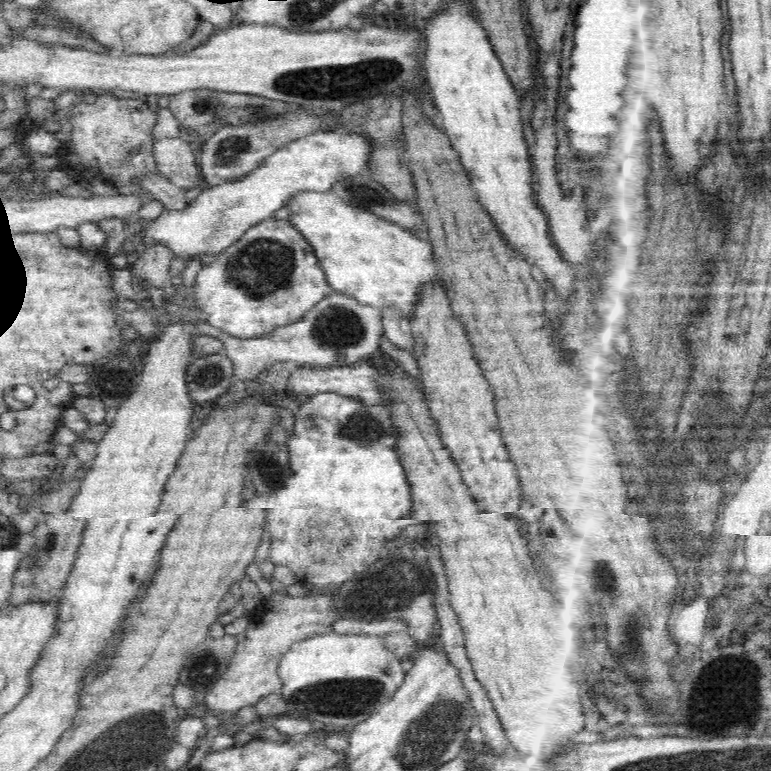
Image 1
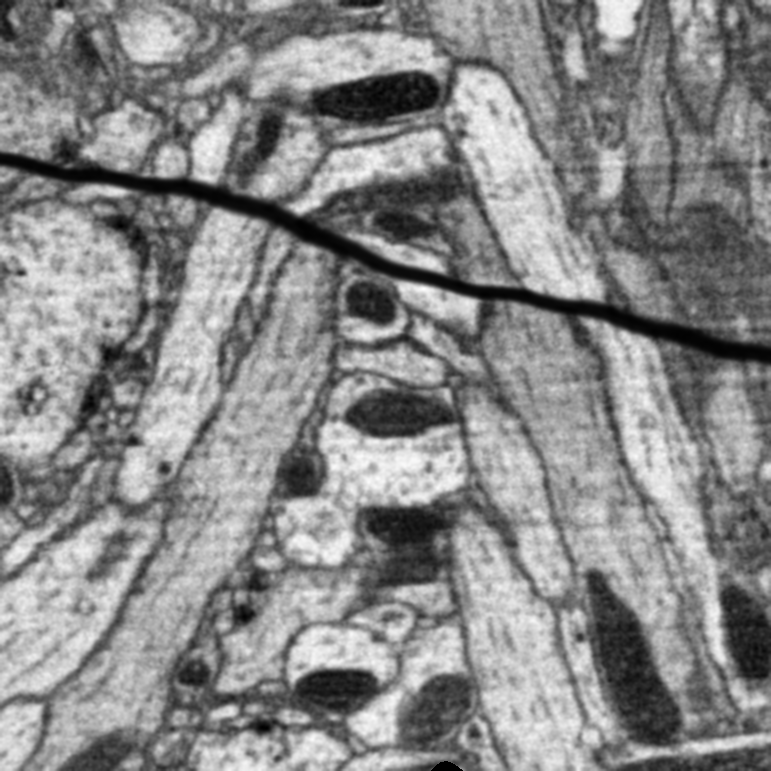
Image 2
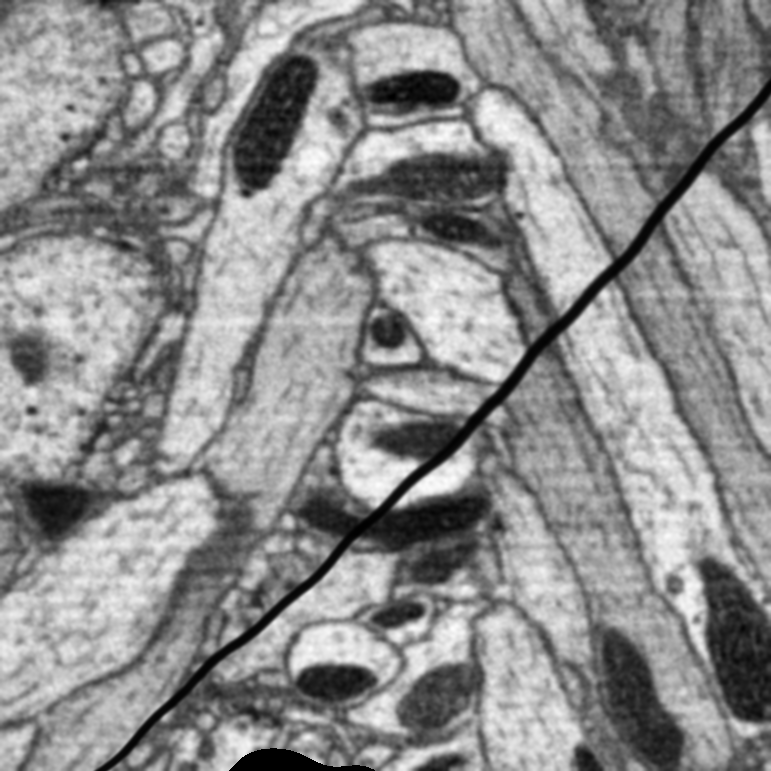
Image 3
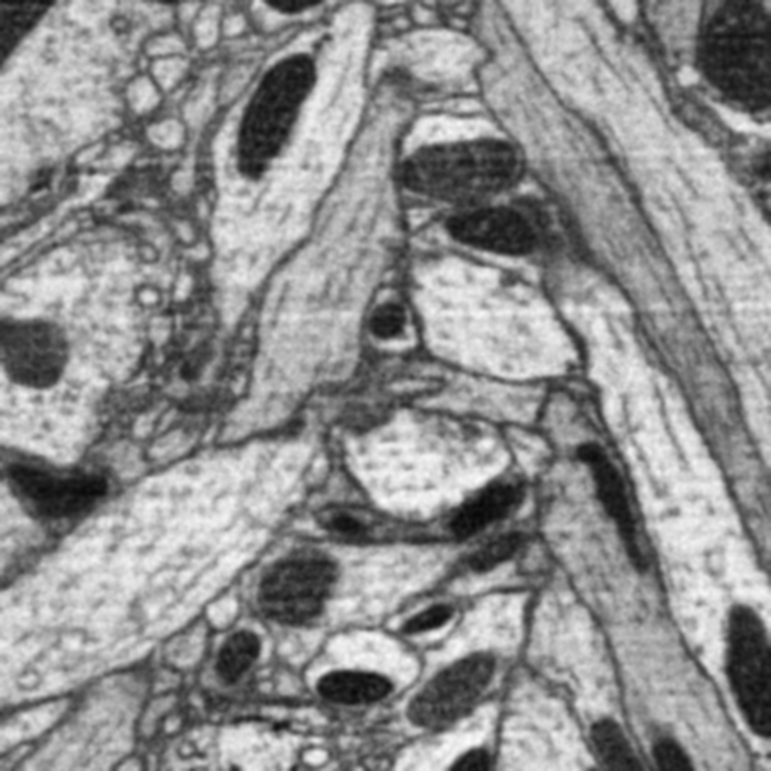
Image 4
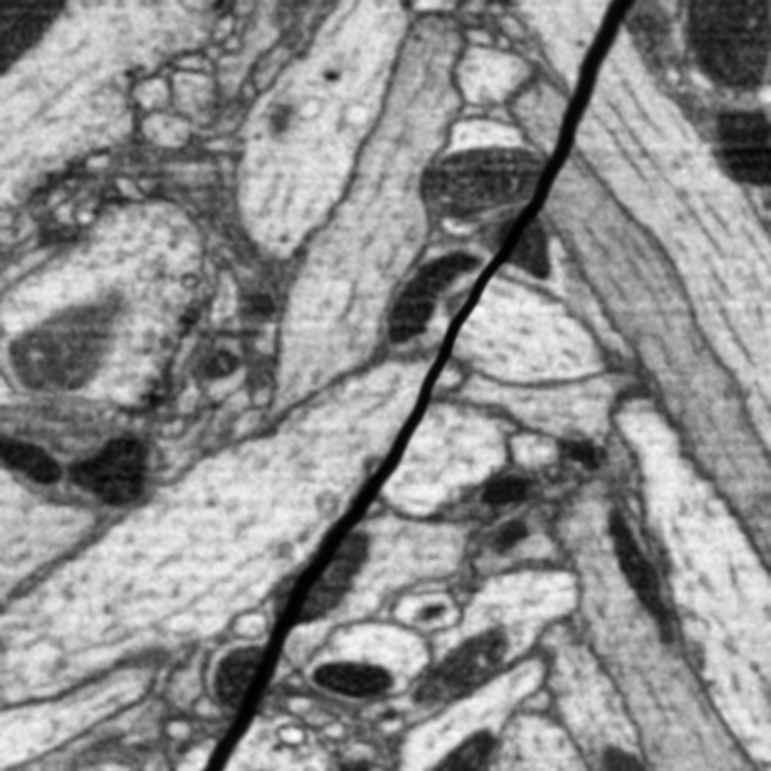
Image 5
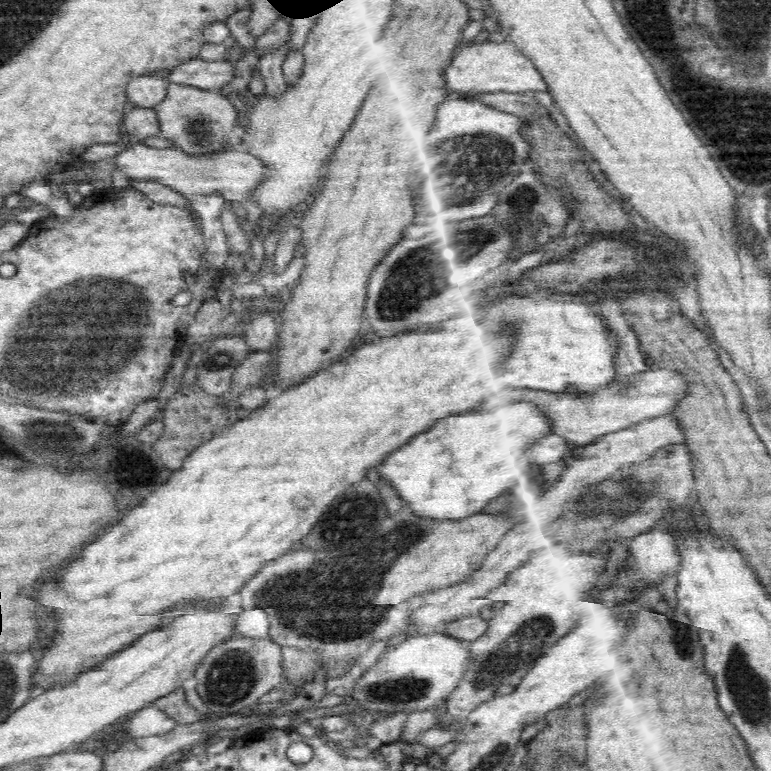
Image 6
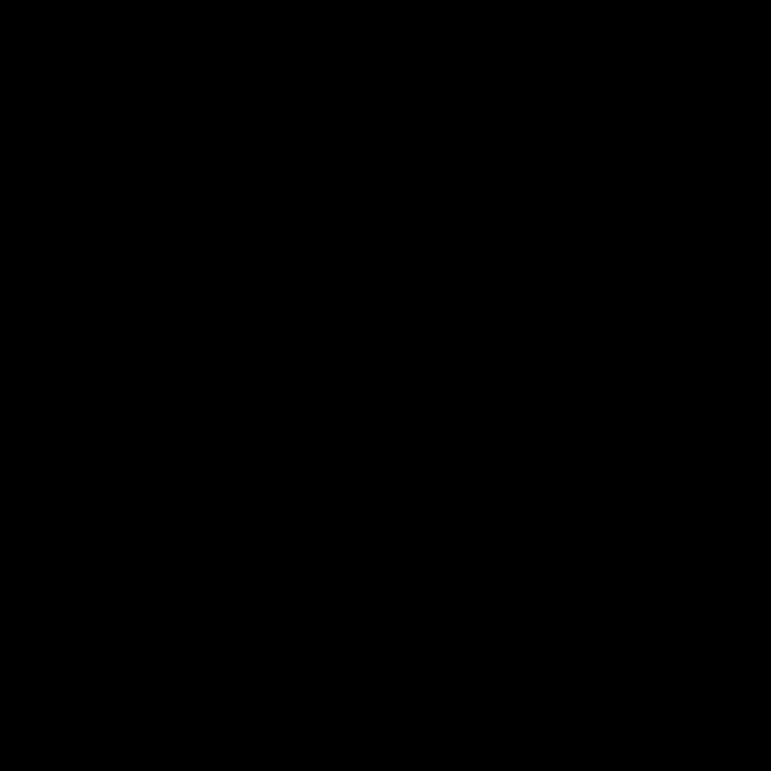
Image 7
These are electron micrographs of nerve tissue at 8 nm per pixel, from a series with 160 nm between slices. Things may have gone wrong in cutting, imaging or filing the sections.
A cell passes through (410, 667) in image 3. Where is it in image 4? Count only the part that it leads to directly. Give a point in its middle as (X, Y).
(457, 676)

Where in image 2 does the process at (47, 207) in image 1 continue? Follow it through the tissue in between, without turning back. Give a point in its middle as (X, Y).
(212, 146)

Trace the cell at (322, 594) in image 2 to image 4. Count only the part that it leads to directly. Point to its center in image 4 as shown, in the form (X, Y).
(302, 589)

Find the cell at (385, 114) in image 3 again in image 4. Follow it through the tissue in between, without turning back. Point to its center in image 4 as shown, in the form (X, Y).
(464, 105)

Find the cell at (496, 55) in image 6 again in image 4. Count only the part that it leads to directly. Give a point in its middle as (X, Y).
(434, 63)

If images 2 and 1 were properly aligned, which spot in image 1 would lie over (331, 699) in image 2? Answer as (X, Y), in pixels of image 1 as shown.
(341, 709)

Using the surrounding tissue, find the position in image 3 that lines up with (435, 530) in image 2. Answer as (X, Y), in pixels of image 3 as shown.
(424, 529)

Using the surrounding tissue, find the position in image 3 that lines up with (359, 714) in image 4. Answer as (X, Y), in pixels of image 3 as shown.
(352, 707)

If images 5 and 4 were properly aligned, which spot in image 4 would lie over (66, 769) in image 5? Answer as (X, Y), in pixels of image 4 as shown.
(54, 763)

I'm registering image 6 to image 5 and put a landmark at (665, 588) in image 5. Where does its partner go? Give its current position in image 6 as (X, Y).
(659, 586)

